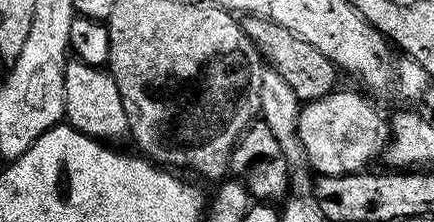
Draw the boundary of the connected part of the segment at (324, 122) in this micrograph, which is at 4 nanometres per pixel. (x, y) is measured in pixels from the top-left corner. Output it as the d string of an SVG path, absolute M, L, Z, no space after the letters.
M334 89L321 99L306 102L297 113L297 136L301 148L305 150L308 166L314 167L317 175L351 175L355 171L364 171L373 158L384 152L391 134L390 124L357 91Z

